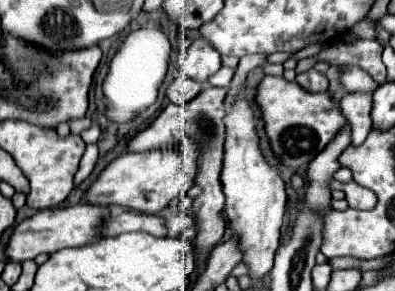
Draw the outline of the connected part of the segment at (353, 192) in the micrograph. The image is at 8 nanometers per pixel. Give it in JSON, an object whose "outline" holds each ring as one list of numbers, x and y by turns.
{"outline":[[332,180,330,183,331,190,342,190,346,193,346,201,352,209,372,209,376,205,376,195,370,191,370,189,364,189,362,185,358,183,343,184,336,180]]}

